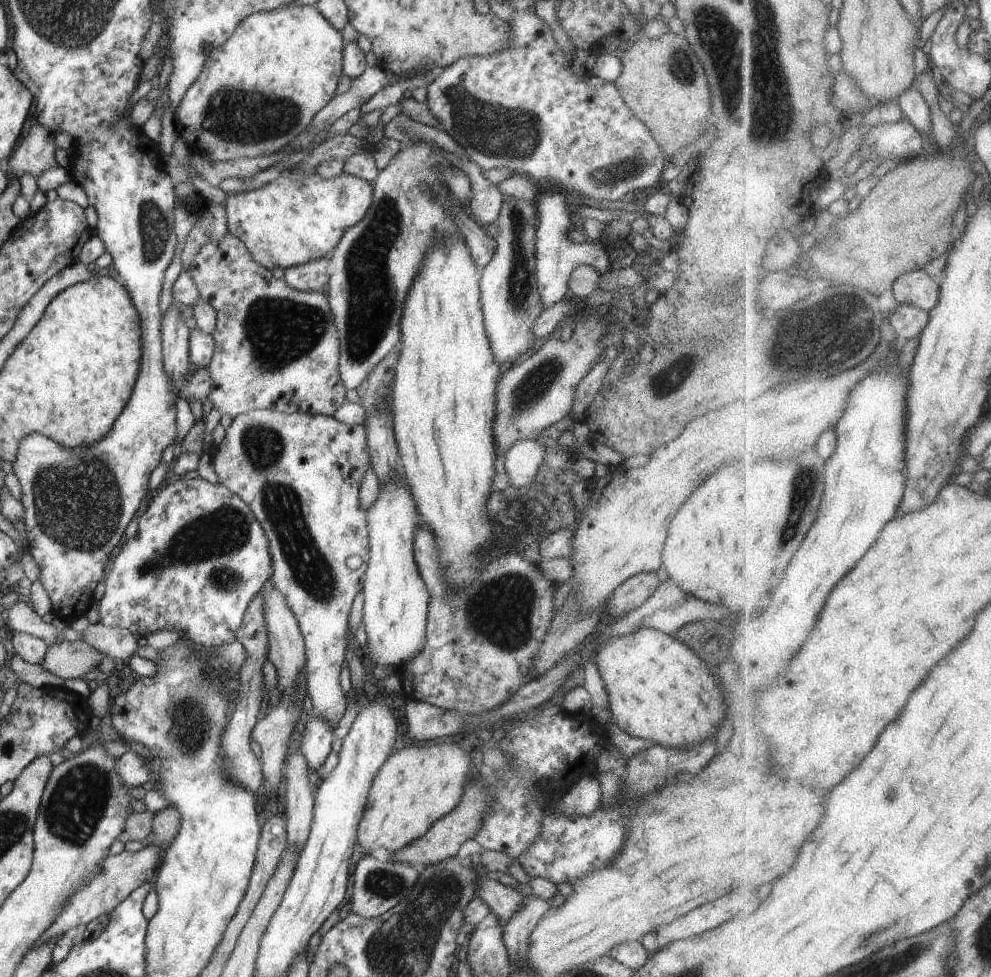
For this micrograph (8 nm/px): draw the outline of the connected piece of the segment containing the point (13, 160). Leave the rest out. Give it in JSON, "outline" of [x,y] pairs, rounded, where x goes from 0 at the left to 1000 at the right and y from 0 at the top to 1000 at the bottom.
{"outline":[[[38,125],[32,129],[28,139],[20,143],[20,149],[8,162],[10,178],[18,183],[26,176],[37,183],[45,174],[59,170],[55,161],[57,136],[49,134]]]}

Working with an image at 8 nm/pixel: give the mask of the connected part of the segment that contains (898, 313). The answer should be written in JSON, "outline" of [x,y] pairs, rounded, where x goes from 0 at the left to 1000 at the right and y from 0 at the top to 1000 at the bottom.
{"outline":[[[908,311],[905,317],[898,321],[898,332],[907,342],[909,350],[930,346],[938,329],[939,319],[924,312]]]}

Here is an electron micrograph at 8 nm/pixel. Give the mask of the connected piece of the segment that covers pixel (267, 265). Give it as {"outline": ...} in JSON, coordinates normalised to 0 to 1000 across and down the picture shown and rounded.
{"outline":[[[315,176],[303,184],[285,178],[264,192],[228,202],[227,216],[232,237],[239,242],[252,257],[254,264],[267,275],[295,274],[333,263],[350,233],[363,227],[376,208],[375,187],[352,177],[342,178],[336,183],[325,182]]]}

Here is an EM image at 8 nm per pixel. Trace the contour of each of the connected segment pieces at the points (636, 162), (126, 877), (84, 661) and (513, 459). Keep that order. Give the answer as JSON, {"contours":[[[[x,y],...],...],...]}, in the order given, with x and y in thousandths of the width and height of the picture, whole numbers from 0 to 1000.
{"contours":[[[[521,9],[519,11],[522,11],[519,20],[512,23],[516,27],[516,31],[514,32],[511,50],[489,58],[462,60],[448,70],[446,76],[431,88],[431,107],[438,116],[438,119],[442,120],[444,130],[448,130],[450,135],[453,135],[462,144],[462,147],[465,147],[466,151],[470,153],[475,164],[482,170],[491,173],[510,170],[516,175],[519,174],[520,177],[535,181],[535,184],[542,188],[543,195],[546,195],[549,191],[563,191],[575,201],[597,202],[613,208],[628,205],[634,197],[643,193],[659,193],[662,186],[666,184],[670,169],[675,166],[675,163],[667,155],[651,127],[640,119],[640,116],[626,98],[622,87],[599,77],[595,78],[595,76],[590,76],[588,81],[582,79],[577,72],[576,61],[570,62],[567,52],[557,38],[555,28],[547,17],[544,17],[540,12],[529,12]]],[[[153,862],[147,863],[145,867],[137,870],[137,872],[126,870],[120,874],[111,874],[105,877],[100,892],[95,894],[87,902],[88,904],[71,918],[68,925],[61,930],[59,938],[50,947],[50,950],[47,950],[46,954],[42,955],[42,958],[33,969],[54,959],[59,962],[65,955],[73,954],[73,951],[82,945],[89,946],[100,938],[110,937],[119,927],[119,924],[122,924],[131,917],[132,913],[135,913],[135,911],[145,904],[155,902],[161,883],[162,876],[160,876],[160,868],[154,865]]],[[[63,656],[48,662],[47,668],[39,678],[50,690],[63,694],[81,694],[93,688],[106,669],[86,656]]],[[[541,450],[520,452],[510,465],[510,480],[516,497],[526,501],[539,495],[551,464],[550,456]]]]}

